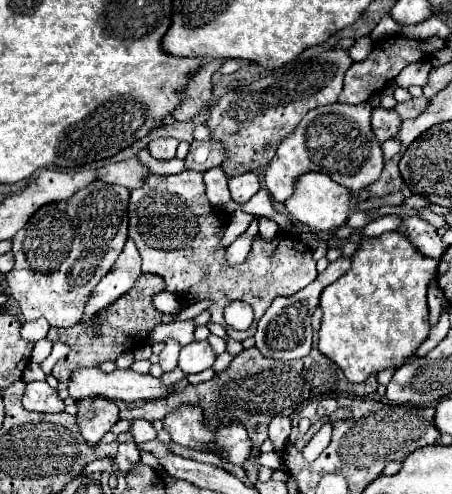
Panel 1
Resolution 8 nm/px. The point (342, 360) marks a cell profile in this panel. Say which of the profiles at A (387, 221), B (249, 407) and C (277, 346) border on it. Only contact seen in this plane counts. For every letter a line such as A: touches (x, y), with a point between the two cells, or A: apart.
A: touches (380, 234)
B: touches (340, 368)
C: touches (333, 282)

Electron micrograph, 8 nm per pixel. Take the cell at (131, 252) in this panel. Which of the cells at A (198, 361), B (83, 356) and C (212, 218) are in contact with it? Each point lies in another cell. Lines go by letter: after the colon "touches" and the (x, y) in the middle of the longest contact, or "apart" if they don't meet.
A: apart
B: touches (115, 299)
C: touches (138, 253)

